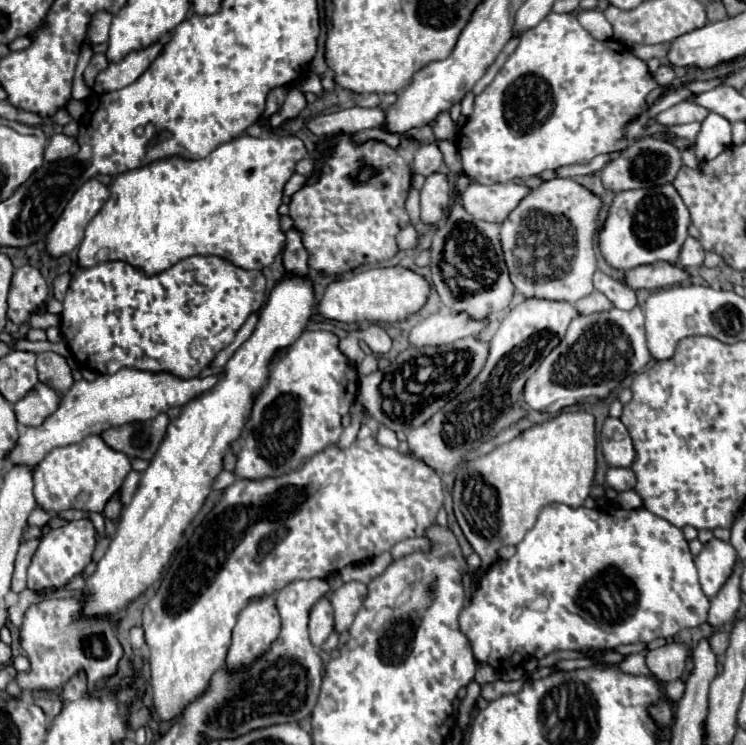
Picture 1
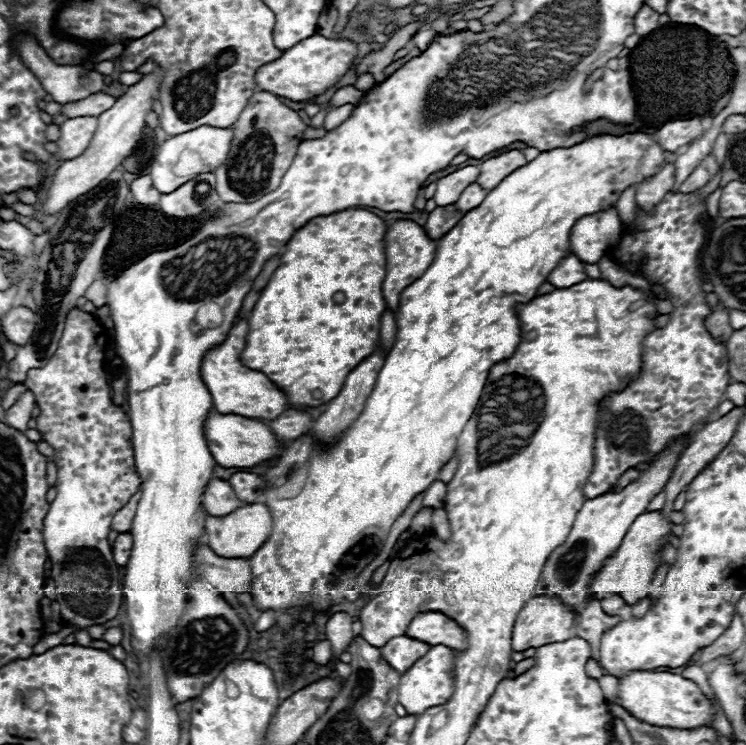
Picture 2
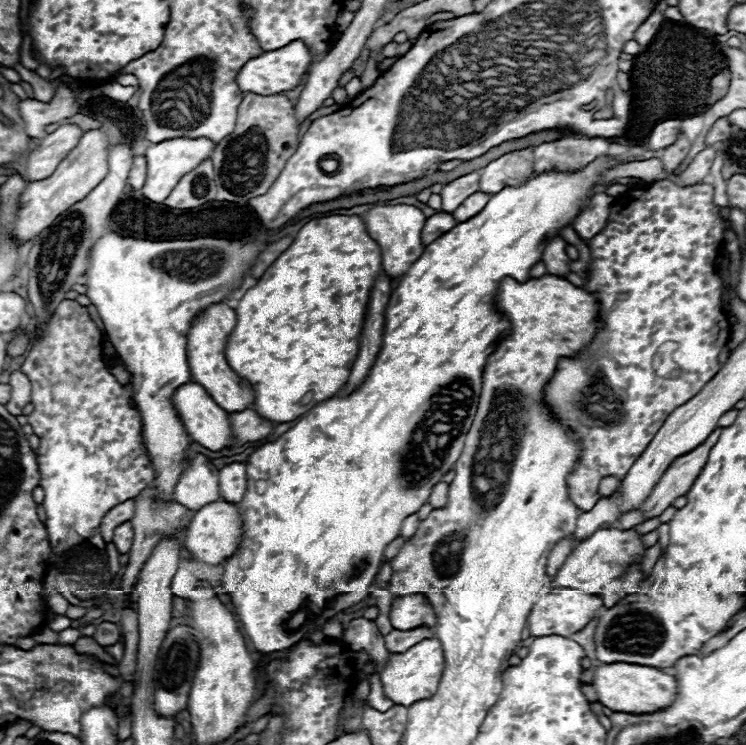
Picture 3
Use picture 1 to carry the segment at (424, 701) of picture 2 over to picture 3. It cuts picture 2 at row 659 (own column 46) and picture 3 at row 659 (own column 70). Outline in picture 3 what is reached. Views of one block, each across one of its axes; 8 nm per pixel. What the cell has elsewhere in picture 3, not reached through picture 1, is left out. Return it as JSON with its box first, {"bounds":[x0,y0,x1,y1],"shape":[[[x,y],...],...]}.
{"bounds":[380,638,444,706],"shape":[[[426,638],[414,644],[412,648],[408,648],[404,654],[390,654],[386,666],[380,670],[380,682],[384,688],[384,696],[400,706],[410,706],[416,700],[428,698],[432,696],[432,692],[436,692],[442,670],[444,670],[444,654],[436,638]]]}

